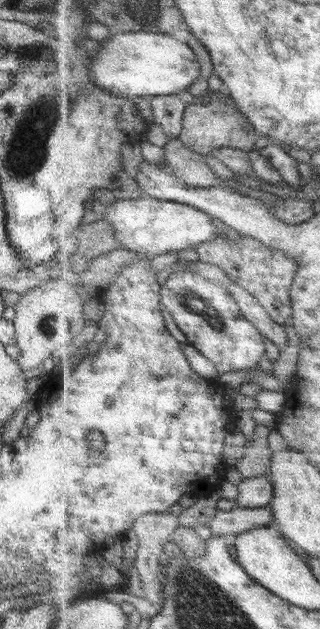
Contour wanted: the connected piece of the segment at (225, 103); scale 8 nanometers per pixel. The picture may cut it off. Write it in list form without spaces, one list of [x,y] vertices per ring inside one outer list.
[[[210,91],[190,100],[186,111],[185,130],[180,138],[190,149],[206,156],[213,155],[217,149],[223,147],[235,147],[249,152],[256,150],[256,141],[262,136],[263,133],[242,113],[240,105],[230,93]]]

